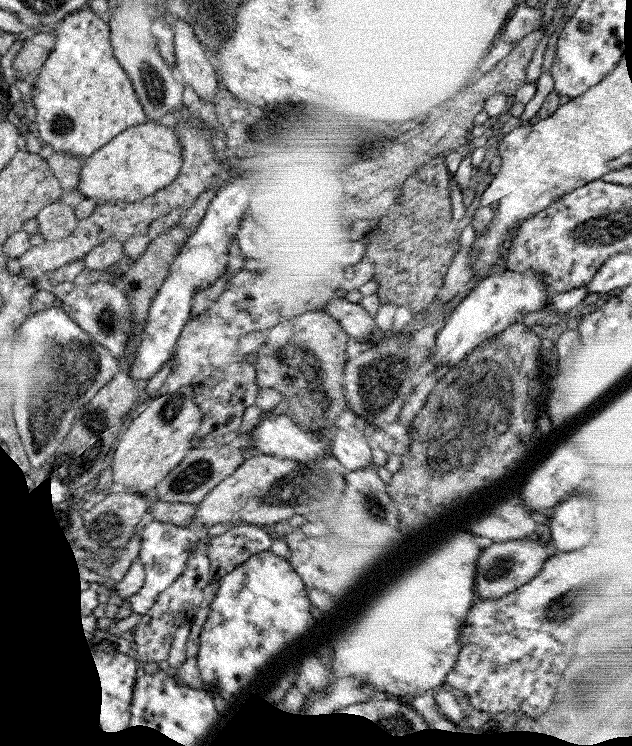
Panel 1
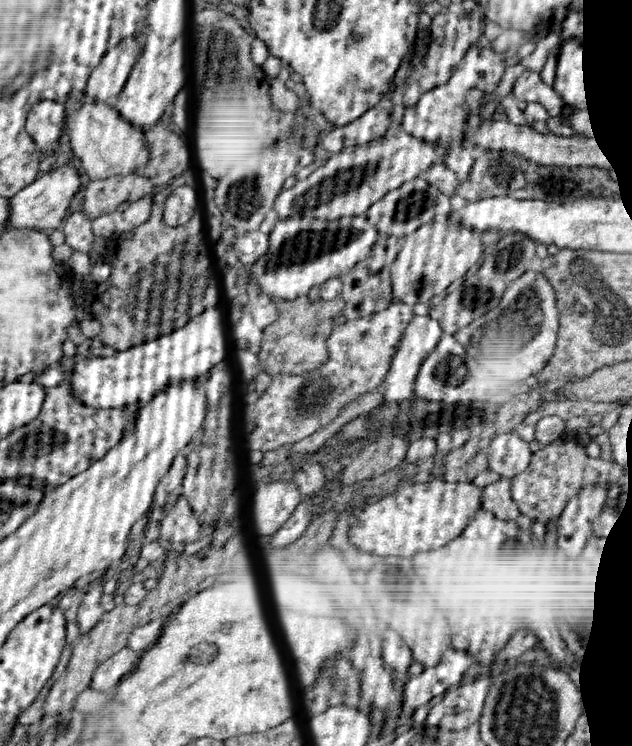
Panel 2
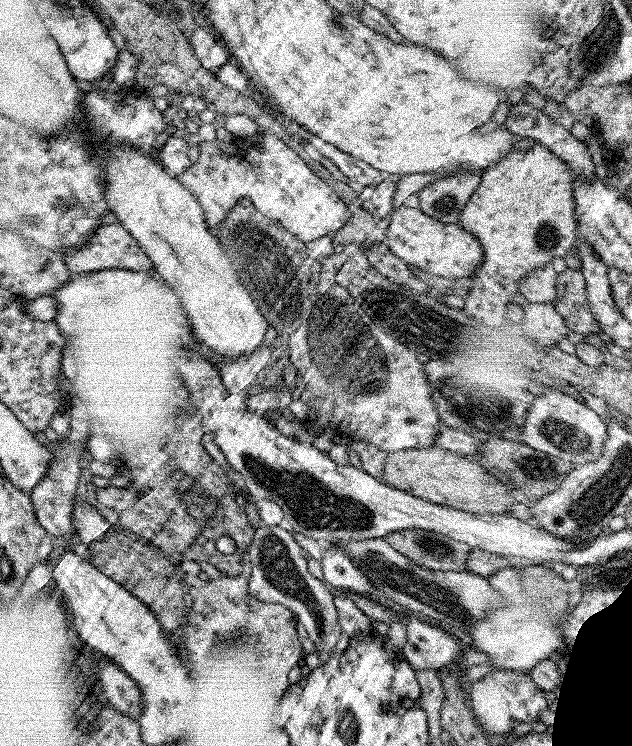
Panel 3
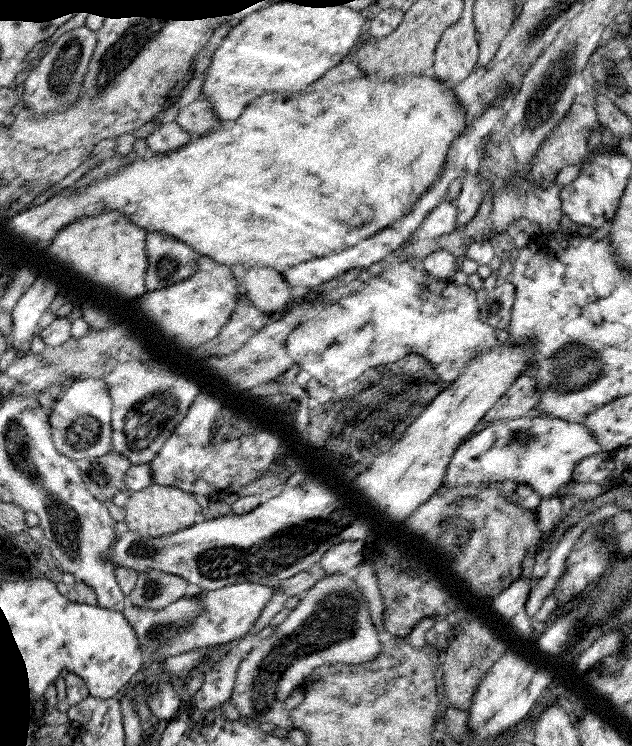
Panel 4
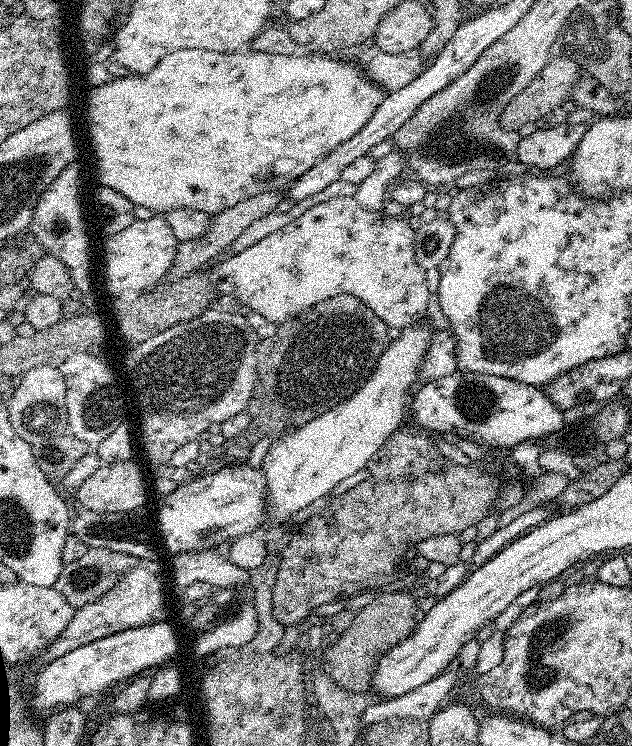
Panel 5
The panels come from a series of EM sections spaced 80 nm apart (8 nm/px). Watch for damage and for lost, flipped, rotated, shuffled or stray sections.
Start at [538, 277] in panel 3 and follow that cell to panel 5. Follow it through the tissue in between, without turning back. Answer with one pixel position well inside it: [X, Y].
[49, 277]

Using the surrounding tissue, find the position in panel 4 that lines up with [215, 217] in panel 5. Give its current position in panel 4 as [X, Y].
[285, 272]

